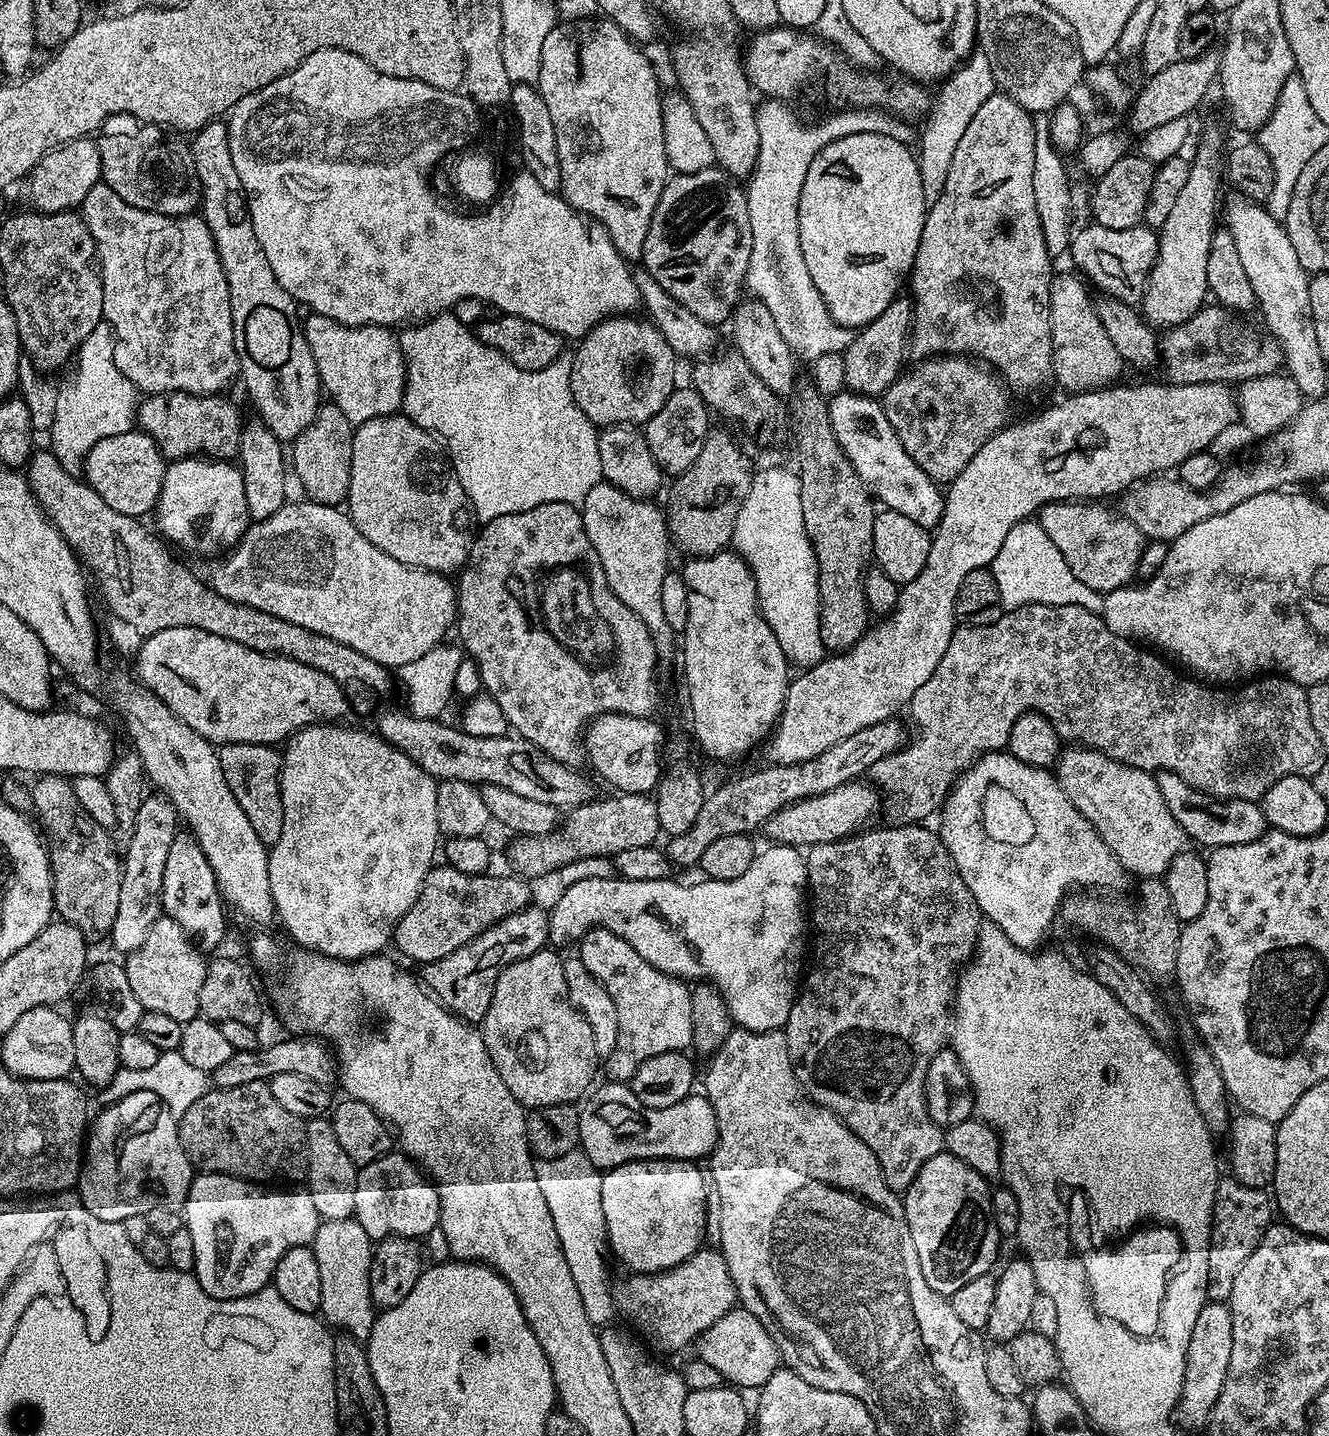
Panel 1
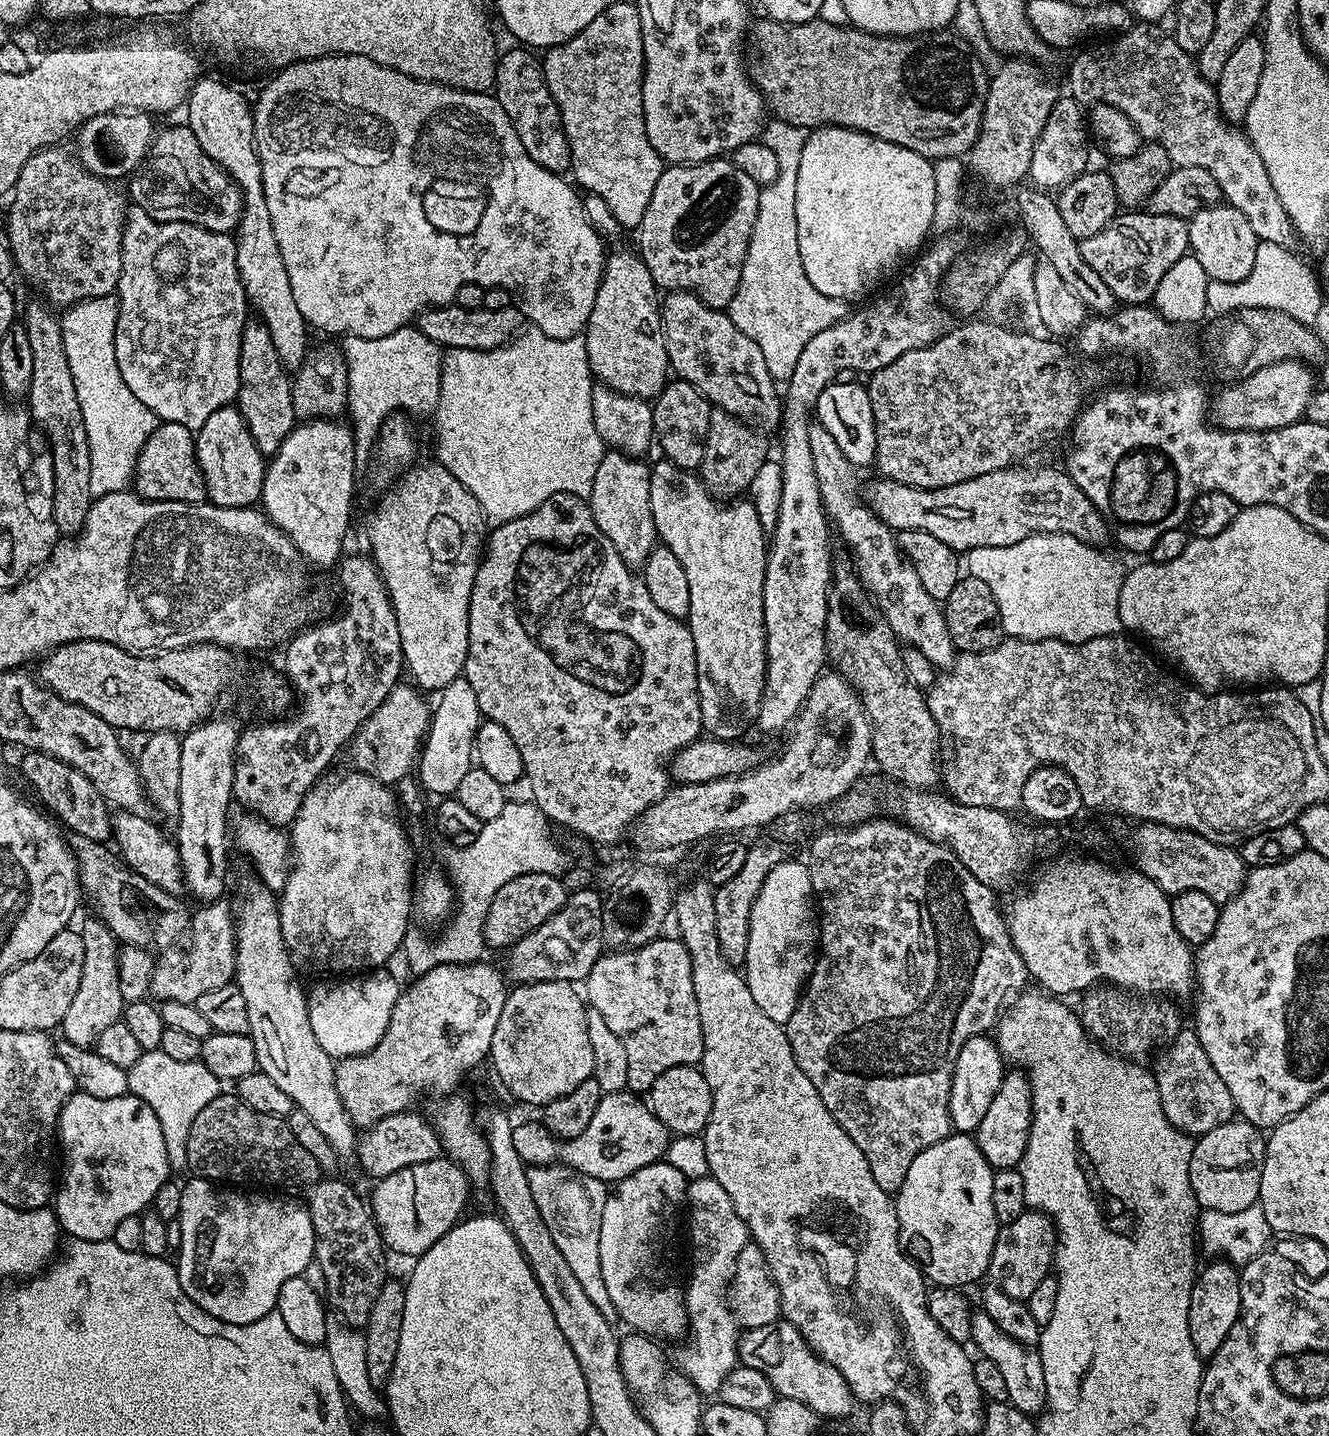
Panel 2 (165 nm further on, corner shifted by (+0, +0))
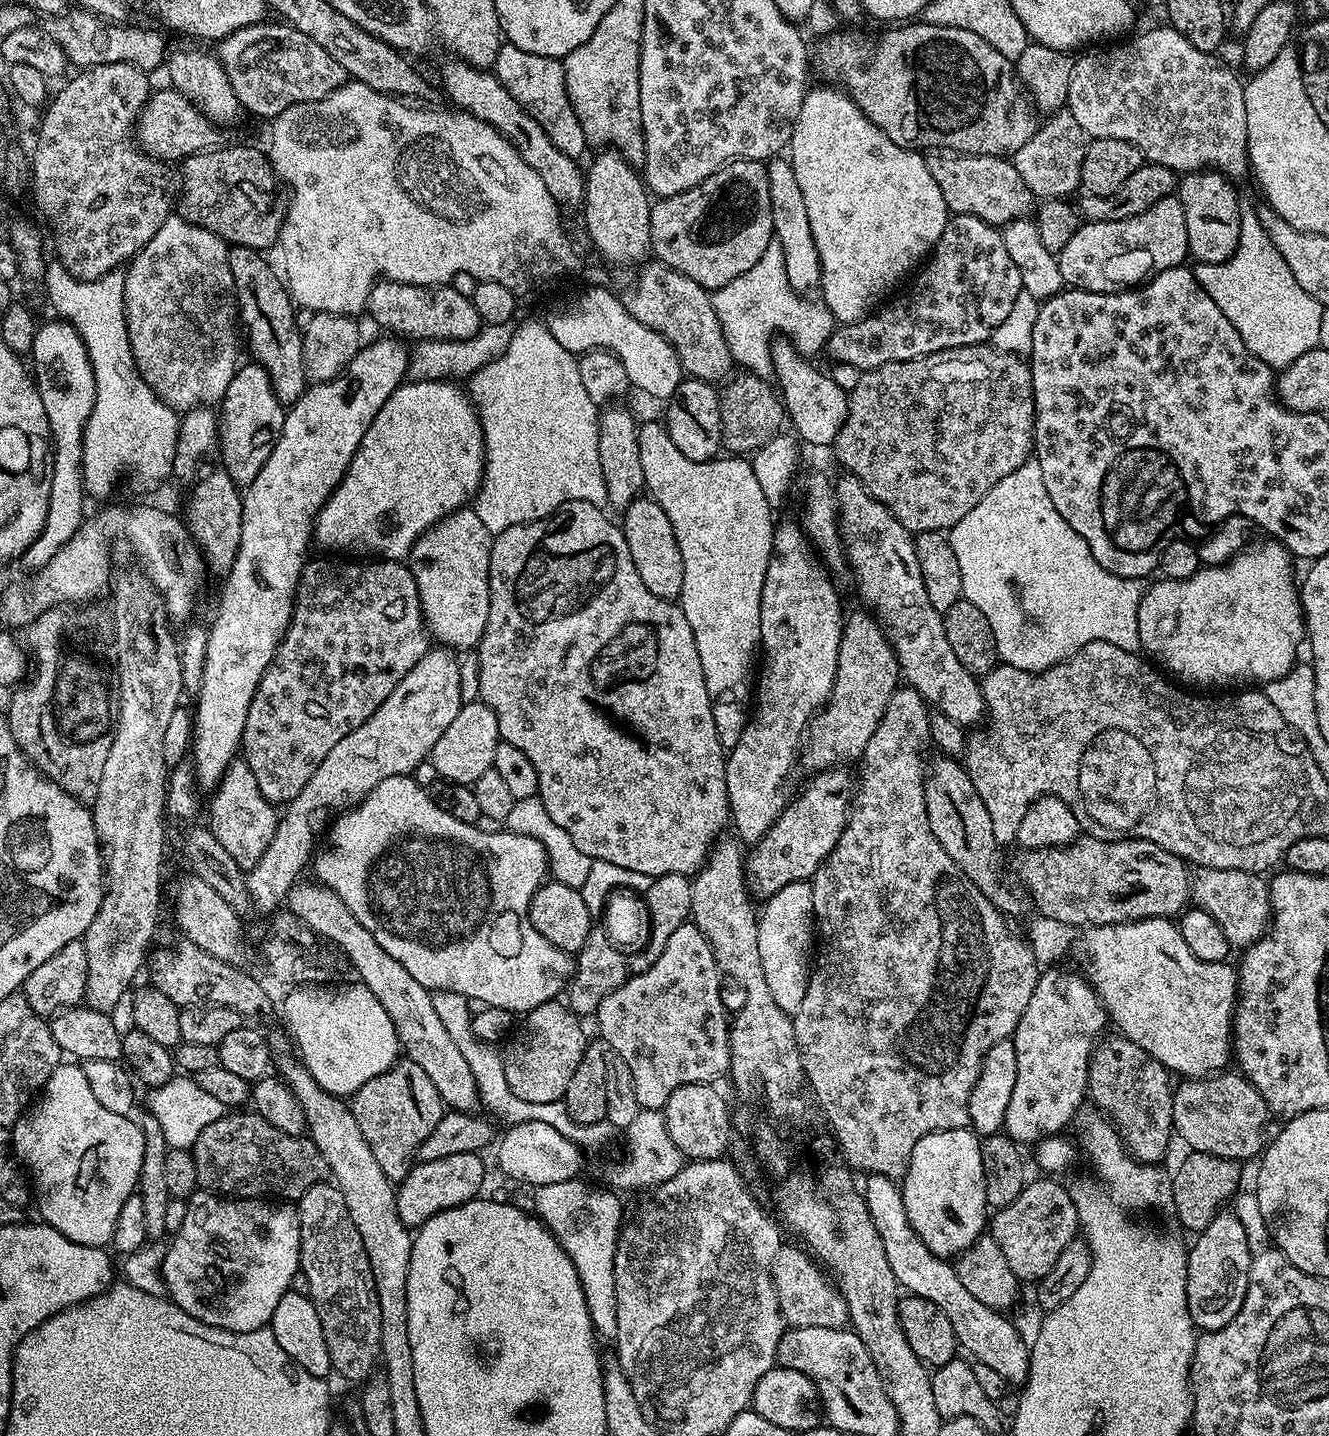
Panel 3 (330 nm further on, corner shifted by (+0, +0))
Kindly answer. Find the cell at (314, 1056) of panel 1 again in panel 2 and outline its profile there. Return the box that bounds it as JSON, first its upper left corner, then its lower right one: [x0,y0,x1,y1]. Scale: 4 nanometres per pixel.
[336,964,509,1130]

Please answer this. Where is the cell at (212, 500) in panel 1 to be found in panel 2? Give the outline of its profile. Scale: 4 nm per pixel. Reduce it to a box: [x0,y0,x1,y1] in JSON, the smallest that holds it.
[195,408,266,508]

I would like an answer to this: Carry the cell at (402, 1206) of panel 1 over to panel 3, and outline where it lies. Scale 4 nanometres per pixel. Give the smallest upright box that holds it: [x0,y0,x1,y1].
[396,1152,484,1230]

